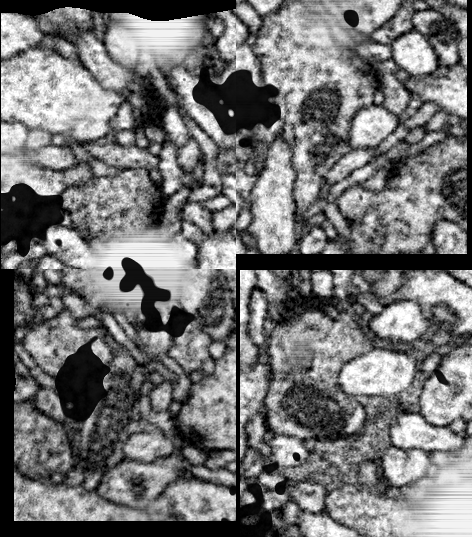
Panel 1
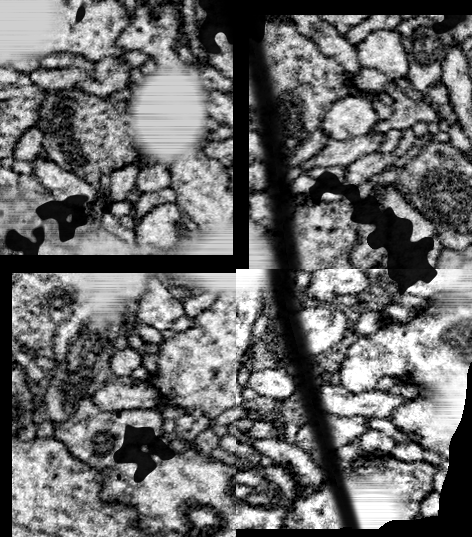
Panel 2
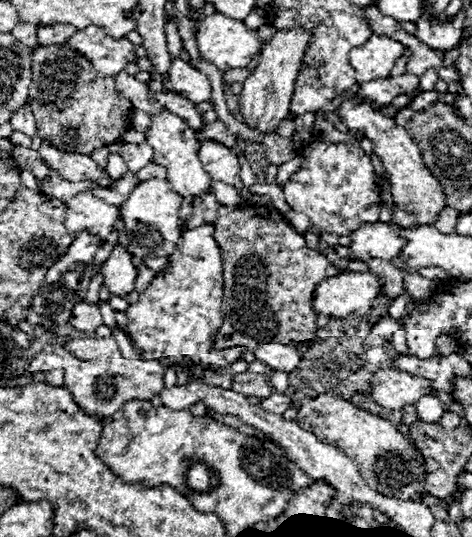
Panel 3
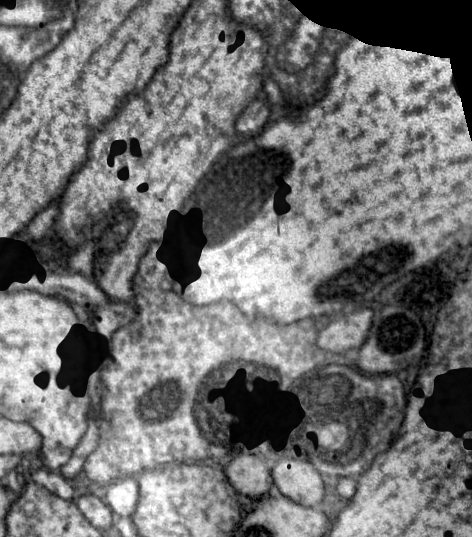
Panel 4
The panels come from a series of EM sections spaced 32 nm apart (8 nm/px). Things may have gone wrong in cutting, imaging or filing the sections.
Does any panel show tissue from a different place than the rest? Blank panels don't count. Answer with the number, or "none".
4

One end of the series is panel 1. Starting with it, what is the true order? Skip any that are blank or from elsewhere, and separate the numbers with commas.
1, 2, 3

